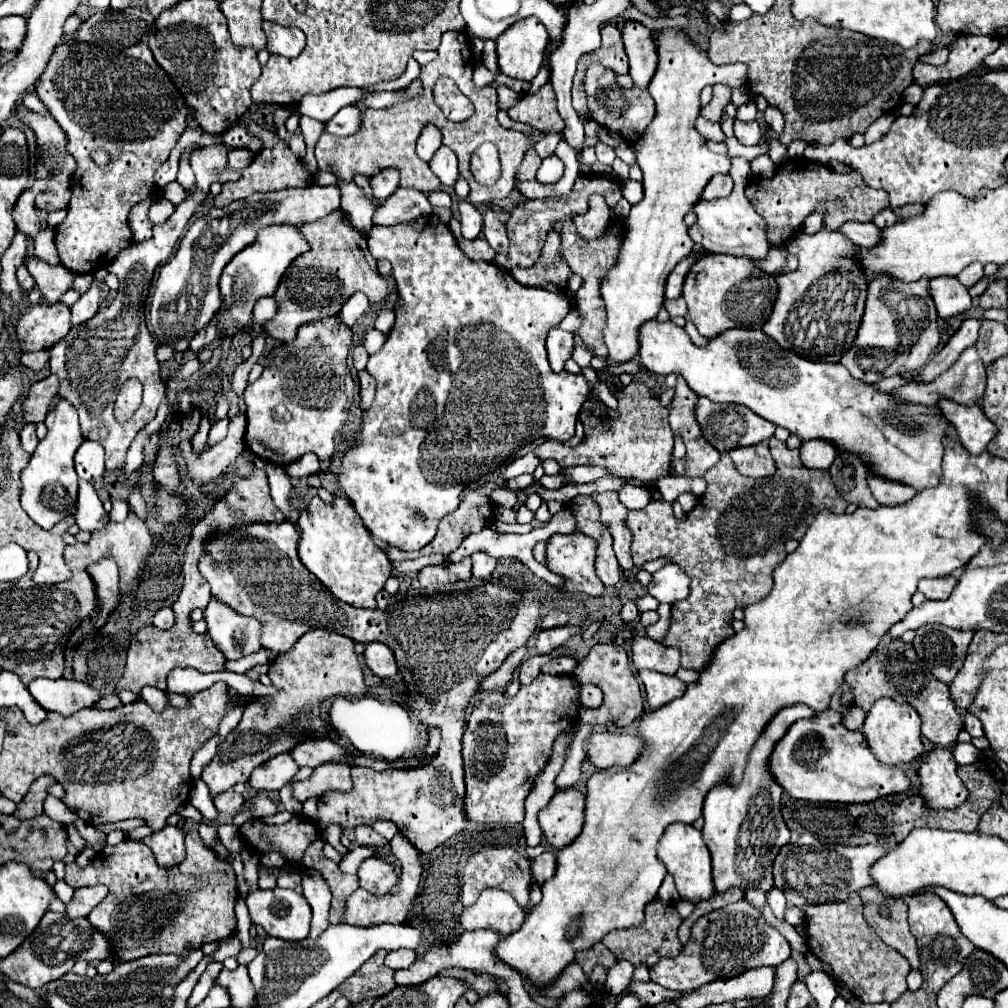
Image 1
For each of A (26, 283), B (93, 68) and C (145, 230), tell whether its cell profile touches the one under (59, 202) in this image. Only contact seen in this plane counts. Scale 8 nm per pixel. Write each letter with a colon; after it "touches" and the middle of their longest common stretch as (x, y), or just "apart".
A: apart
B: touches (71, 195)
C: apart

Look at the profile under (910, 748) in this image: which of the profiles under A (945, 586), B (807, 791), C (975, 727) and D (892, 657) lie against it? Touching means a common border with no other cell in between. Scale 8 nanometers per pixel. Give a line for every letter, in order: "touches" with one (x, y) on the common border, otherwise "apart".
A: apart
B: touches (874, 754)
C: apart
D: touches (902, 702)

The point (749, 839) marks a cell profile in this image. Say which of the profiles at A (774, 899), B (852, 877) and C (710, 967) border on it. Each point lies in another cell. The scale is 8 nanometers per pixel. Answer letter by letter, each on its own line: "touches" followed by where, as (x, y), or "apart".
A: touches (766, 894)
B: touches (773, 861)
C: touches (752, 904)

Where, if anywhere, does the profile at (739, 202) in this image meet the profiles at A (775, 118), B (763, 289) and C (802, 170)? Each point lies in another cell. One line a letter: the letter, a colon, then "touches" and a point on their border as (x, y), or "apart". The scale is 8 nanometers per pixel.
A: apart
B: touches (728, 254)
C: touches (757, 212)

